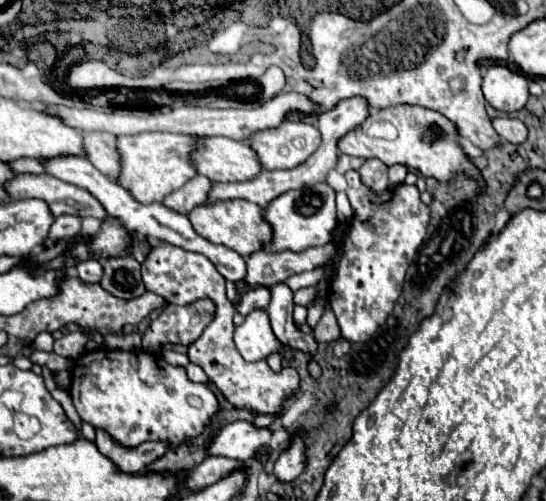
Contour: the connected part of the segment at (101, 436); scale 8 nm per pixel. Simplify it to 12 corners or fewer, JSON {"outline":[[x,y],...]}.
{"outline":[[101,428],[95,444],[129,474],[147,468],[169,448],[143,442],[127,448]]}

